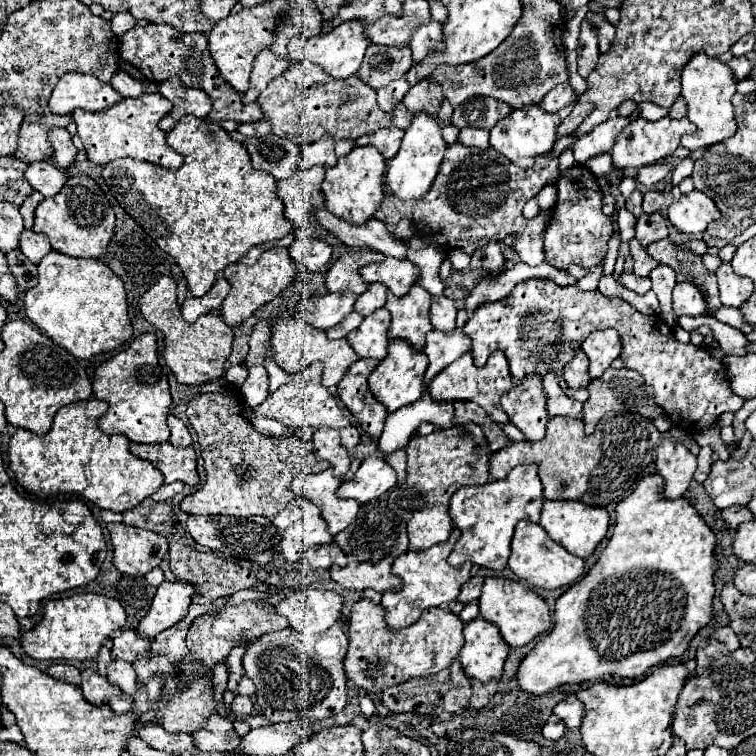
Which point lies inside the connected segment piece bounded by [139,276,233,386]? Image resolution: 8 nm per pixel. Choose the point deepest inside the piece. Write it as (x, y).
(197, 353)

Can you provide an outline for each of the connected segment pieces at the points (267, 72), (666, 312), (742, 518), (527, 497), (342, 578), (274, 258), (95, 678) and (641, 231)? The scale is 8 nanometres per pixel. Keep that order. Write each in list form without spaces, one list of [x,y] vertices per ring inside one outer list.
[[[261,50],[257,60],[255,60],[255,66],[253,66],[253,72],[251,72],[251,84],[249,84],[249,90],[243,94],[241,102],[243,104],[249,104],[249,102],[255,102],[257,96],[267,88],[267,84],[281,76],[287,68],[289,68],[291,60],[287,58],[281,58],[281,56],[275,56],[271,50]]]
[[[657,266],[655,270],[651,270],[649,280],[653,282],[653,292],[659,298],[665,324],[669,328],[675,328],[679,320],[679,316],[673,312],[673,300],[671,300],[671,292],[675,288],[675,270],[671,266]]]
[[[729,506],[729,508],[725,508],[721,514],[723,514],[725,522],[727,522],[731,528],[737,528],[739,524],[749,522],[749,520],[755,518],[747,506]]]
[[[523,464],[511,470],[511,474],[503,480],[489,482],[485,486],[465,486],[451,498],[451,518],[453,526],[461,530],[461,538],[455,542],[449,564],[461,566],[465,562],[473,562],[477,566],[485,566],[491,570],[503,570],[509,560],[509,544],[513,538],[513,530],[519,520],[539,522],[541,506],[543,506],[543,488],[537,474],[537,464]]]
[[[381,498],[361,504],[357,520],[349,524],[349,528],[335,534],[335,542],[345,552],[349,562],[345,568],[333,566],[329,570],[331,578],[349,590],[365,590],[365,588],[375,588],[377,592],[401,590],[401,580],[391,574],[391,564],[399,554],[407,552],[409,548],[407,528],[403,524],[405,520],[399,522],[397,516],[387,508],[387,502]]]
[[[271,248],[267,250],[257,264],[253,266],[245,266],[245,264],[231,264],[223,270],[225,280],[231,284],[231,290],[227,294],[227,298],[221,304],[221,316],[229,326],[239,326],[241,322],[245,322],[257,308],[261,308],[263,304],[271,302],[281,290],[285,290],[291,280],[295,278],[295,274],[299,272],[297,262],[293,262],[293,258],[289,256],[287,248]]]
[[[81,670],[81,692],[89,704],[109,704],[113,712],[129,712],[129,704],[133,704],[129,694],[113,688],[97,670]]]
[[[655,212],[655,214],[641,214],[635,224],[635,238],[641,242],[643,248],[649,244],[667,238],[667,224],[665,218]]]

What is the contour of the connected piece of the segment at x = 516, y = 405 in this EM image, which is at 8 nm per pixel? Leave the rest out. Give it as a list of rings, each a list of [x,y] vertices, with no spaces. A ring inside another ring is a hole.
[[[529,376],[529,380],[511,388],[505,396],[501,396],[501,406],[511,422],[525,434],[525,440],[537,442],[545,436],[549,414],[545,412],[541,376]]]

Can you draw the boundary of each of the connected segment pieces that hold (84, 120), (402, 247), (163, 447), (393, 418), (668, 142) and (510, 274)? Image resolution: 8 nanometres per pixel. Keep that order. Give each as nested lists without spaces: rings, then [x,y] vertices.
[[[143,94],[139,98],[125,98],[119,104],[101,110],[73,110],[73,120],[77,124],[77,134],[87,150],[87,156],[93,164],[109,164],[117,158],[137,158],[143,162],[151,162],[169,170],[177,170],[183,164],[183,156],[177,154],[167,142],[165,132],[159,130],[159,120],[169,114],[171,102],[161,94]]]
[[[313,208],[313,214],[325,230],[333,232],[349,248],[371,248],[385,256],[405,258],[409,244],[395,240],[393,234],[387,230],[387,226],[377,218],[369,218],[363,224],[349,224],[333,216],[325,208]]]
[[[169,442],[163,444],[131,444],[131,454],[151,462],[163,476],[165,484],[183,482],[195,486],[199,482],[197,476],[197,458],[195,450],[189,448],[173,448]]]
[[[427,392],[421,400],[399,408],[397,412],[387,416],[385,430],[379,438],[379,448],[385,454],[391,454],[411,440],[411,434],[419,428],[421,422],[433,422],[439,428],[451,428],[455,422],[453,418],[453,404],[437,404]]]
[[[637,118],[633,120],[615,140],[615,146],[611,150],[613,156],[613,166],[615,168],[641,168],[647,164],[655,164],[667,156],[671,156],[677,146],[679,146],[679,138],[683,134],[693,132],[693,124],[689,122],[689,118],[681,118],[681,120],[673,120],[673,118],[661,118],[661,120],[645,120],[645,118]]]
[[[519,262],[515,266],[509,266],[505,272],[493,278],[483,278],[473,290],[469,292],[465,301],[465,309],[474,311],[479,308],[481,302],[487,300],[501,300],[503,296],[509,296],[509,292],[515,288],[517,282],[527,278],[547,278],[553,280],[557,286],[571,286],[577,280],[569,276],[565,270],[557,270],[551,264],[543,262],[539,266],[529,266],[525,262]]]

